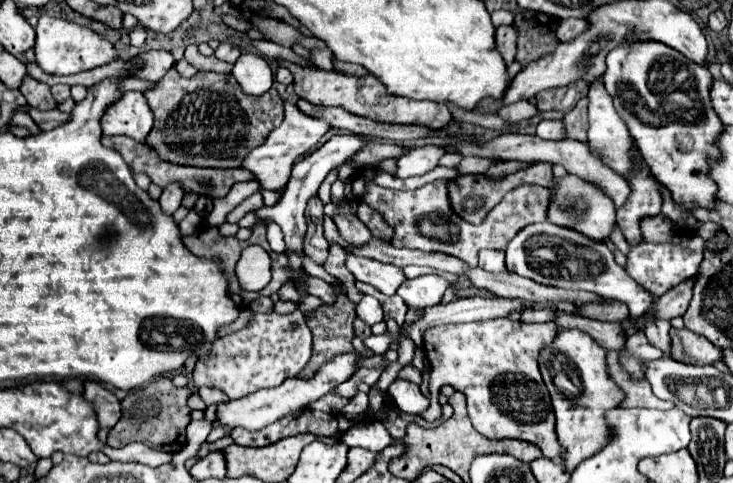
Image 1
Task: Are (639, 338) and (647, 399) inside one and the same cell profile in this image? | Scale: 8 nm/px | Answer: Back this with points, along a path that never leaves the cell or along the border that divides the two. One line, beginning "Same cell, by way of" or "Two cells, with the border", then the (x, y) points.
Two cells, with the border (619, 353), (620, 361), (622, 362), (624, 369), (627, 369), (628, 373), (631, 373), (631, 376), (634, 379), (645, 379)

